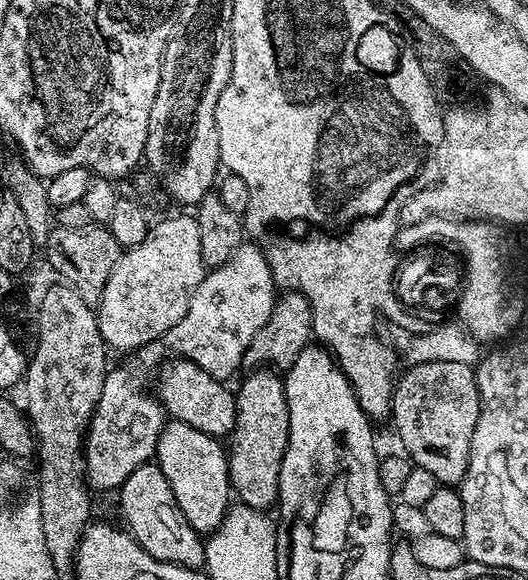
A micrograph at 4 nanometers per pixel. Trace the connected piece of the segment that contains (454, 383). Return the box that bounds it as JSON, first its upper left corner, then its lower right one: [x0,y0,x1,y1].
[390,358,480,485]

